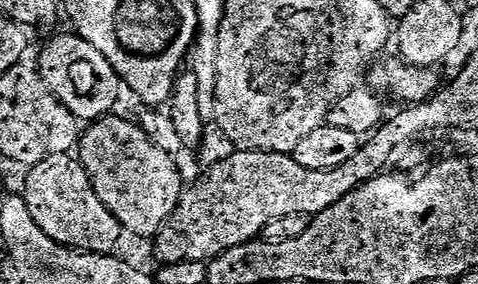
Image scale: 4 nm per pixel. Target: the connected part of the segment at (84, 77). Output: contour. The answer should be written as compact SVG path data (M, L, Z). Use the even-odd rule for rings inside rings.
M68 32L49 39L47 47L39 54L37 69L57 100L61 100L65 108L69 108L76 120L90 124L114 111L111 109L115 106L115 97L121 91L119 77L115 75L115 69L109 64L109 60L105 60L105 56L101 56L101 52L93 48L93 44L89 44L78 34Z

